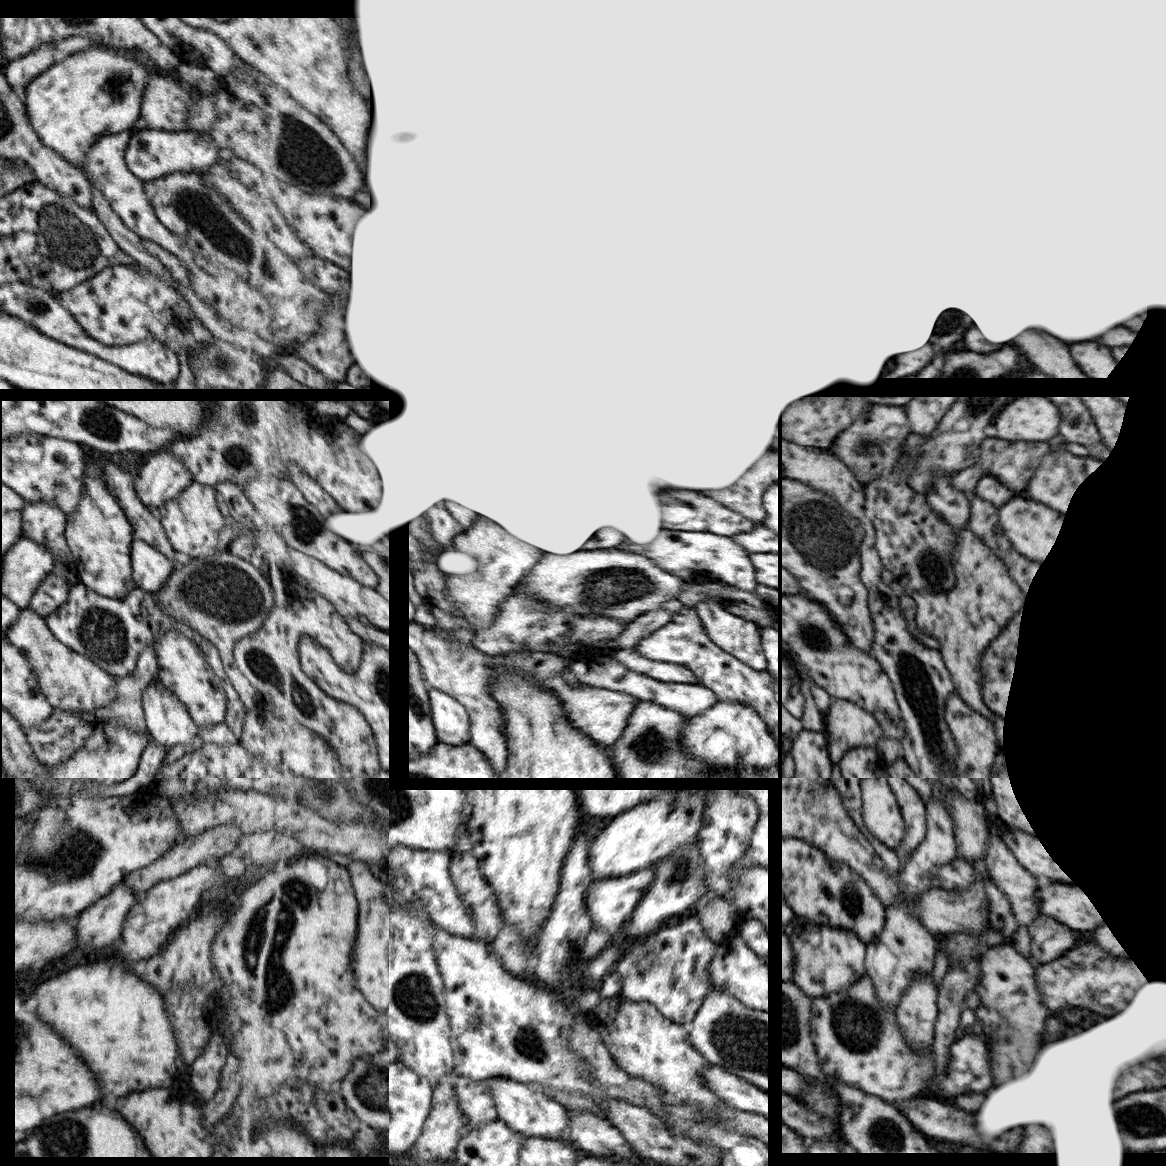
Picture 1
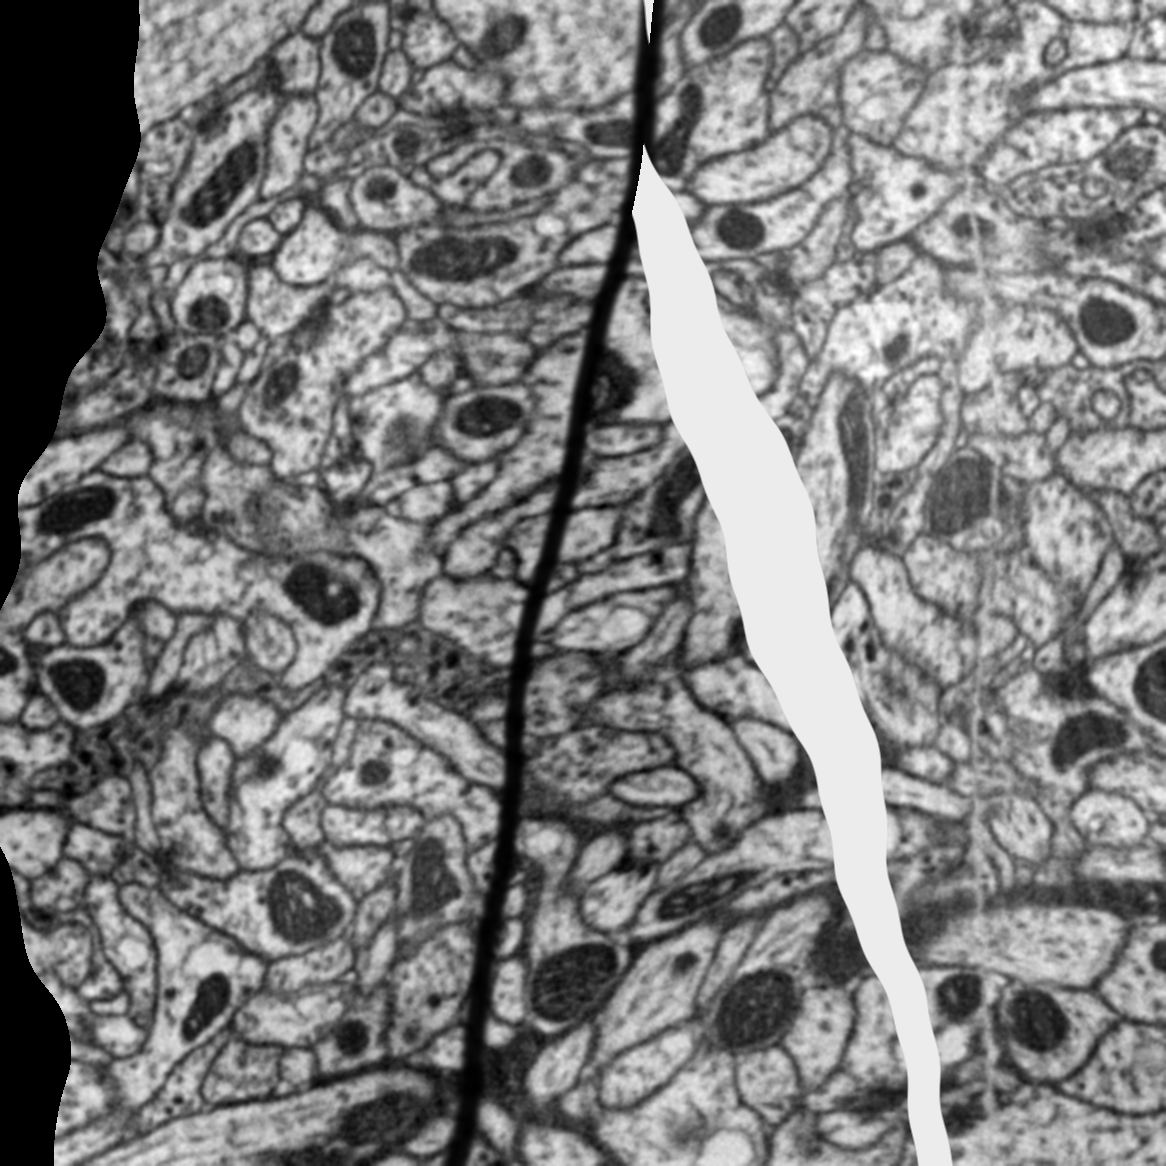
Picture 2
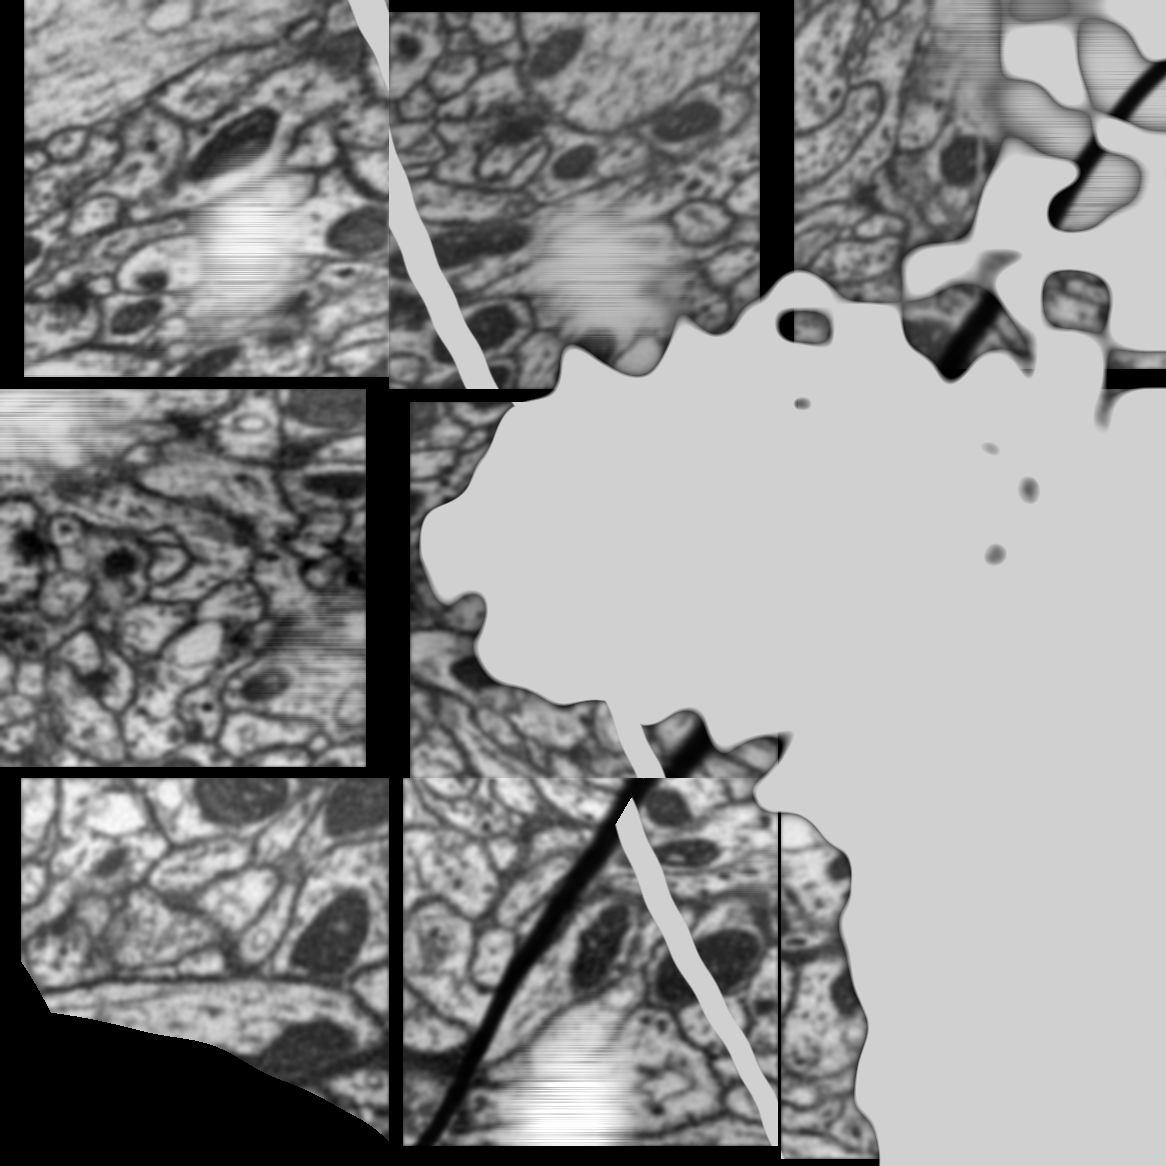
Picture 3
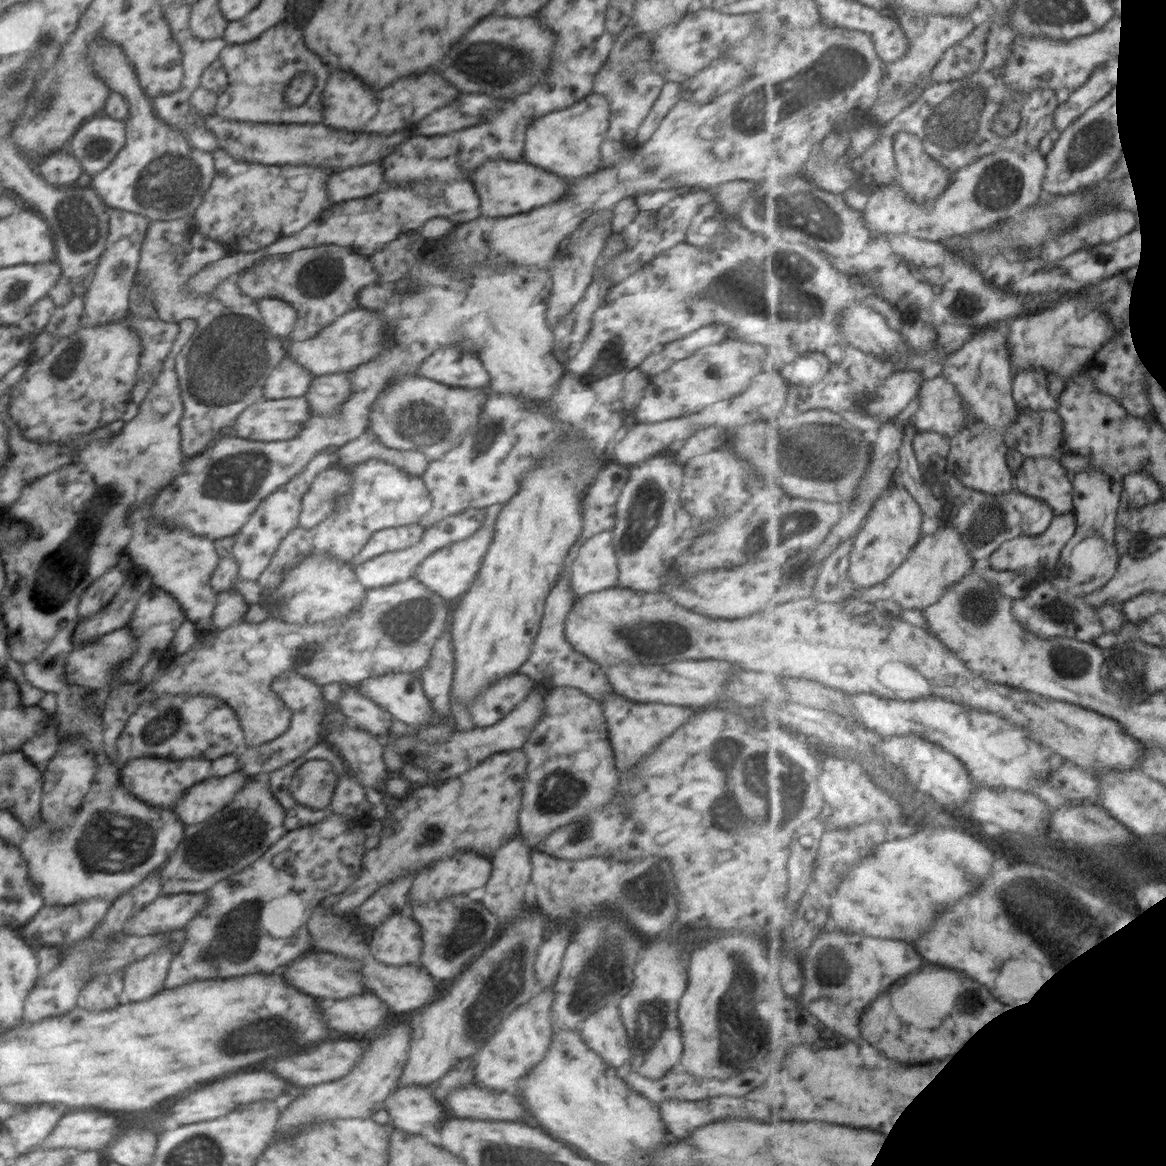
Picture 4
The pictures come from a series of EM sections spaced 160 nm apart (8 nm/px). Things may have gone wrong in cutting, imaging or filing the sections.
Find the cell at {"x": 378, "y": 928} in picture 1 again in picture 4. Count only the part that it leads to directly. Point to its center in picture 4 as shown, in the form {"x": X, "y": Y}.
{"x": 633, "y": 729}

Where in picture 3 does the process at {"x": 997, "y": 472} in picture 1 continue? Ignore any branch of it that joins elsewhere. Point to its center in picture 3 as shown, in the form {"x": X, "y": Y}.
{"x": 130, "y": 315}

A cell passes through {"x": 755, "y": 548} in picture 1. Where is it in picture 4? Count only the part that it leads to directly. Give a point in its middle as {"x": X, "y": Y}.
{"x": 287, "y": 379}

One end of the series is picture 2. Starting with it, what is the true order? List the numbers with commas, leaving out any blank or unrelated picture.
2, 3, 4, 1

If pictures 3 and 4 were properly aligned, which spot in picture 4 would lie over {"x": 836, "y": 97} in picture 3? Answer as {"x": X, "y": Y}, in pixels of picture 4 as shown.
{"x": 590, "y": 65}

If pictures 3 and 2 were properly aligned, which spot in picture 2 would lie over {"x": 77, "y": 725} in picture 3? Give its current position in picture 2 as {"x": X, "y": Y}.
{"x": 198, "y": 861}

